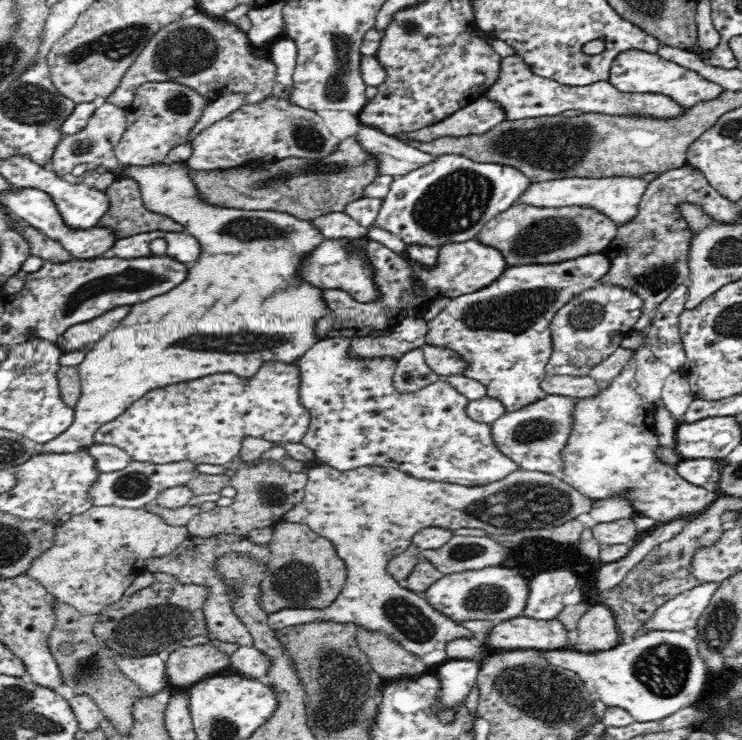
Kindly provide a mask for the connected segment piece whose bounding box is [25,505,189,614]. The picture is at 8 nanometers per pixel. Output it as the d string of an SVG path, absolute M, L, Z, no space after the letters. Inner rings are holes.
M93 505L90 510L54 527L55 546L35 558L25 574L38 581L57 600L73 606L78 612L99 614L106 605L119 601L134 579L145 573L148 558L162 558L174 553L188 538L186 526L170 526L160 515L144 508Z

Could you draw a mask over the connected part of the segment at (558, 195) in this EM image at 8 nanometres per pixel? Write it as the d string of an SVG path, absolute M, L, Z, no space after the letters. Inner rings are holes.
M628 177L559 178L544 182L531 182L528 190L514 204L532 205L545 209L567 206L592 207L610 217L616 225L628 223L638 214L639 204L646 192L648 181Z

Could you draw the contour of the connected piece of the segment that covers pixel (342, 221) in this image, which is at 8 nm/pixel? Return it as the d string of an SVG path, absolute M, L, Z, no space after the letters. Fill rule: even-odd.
M344 211L318 216L312 220L312 225L318 227L326 239L360 239L367 234L367 227L360 226Z

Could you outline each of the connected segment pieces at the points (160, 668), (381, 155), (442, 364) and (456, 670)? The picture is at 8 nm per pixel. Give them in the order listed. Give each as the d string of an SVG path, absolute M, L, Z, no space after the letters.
M113 653L114 662L120 670L136 682L147 696L154 696L164 689L171 689L166 674L165 656L162 654L132 657Z
M360 124L354 137L362 145L362 149L376 157L378 175L397 177L436 160L434 155L418 150L393 135L384 134L380 129L368 125Z
M430 344L421 346L428 366L438 375L454 376L464 375L468 368L468 361L464 361L456 351L446 347L438 347Z
M450 659L435 667L440 681L439 699L436 706L439 708L439 721L450 724L456 716L452 706L466 704L466 698L477 684L477 674L483 662L475 659Z

